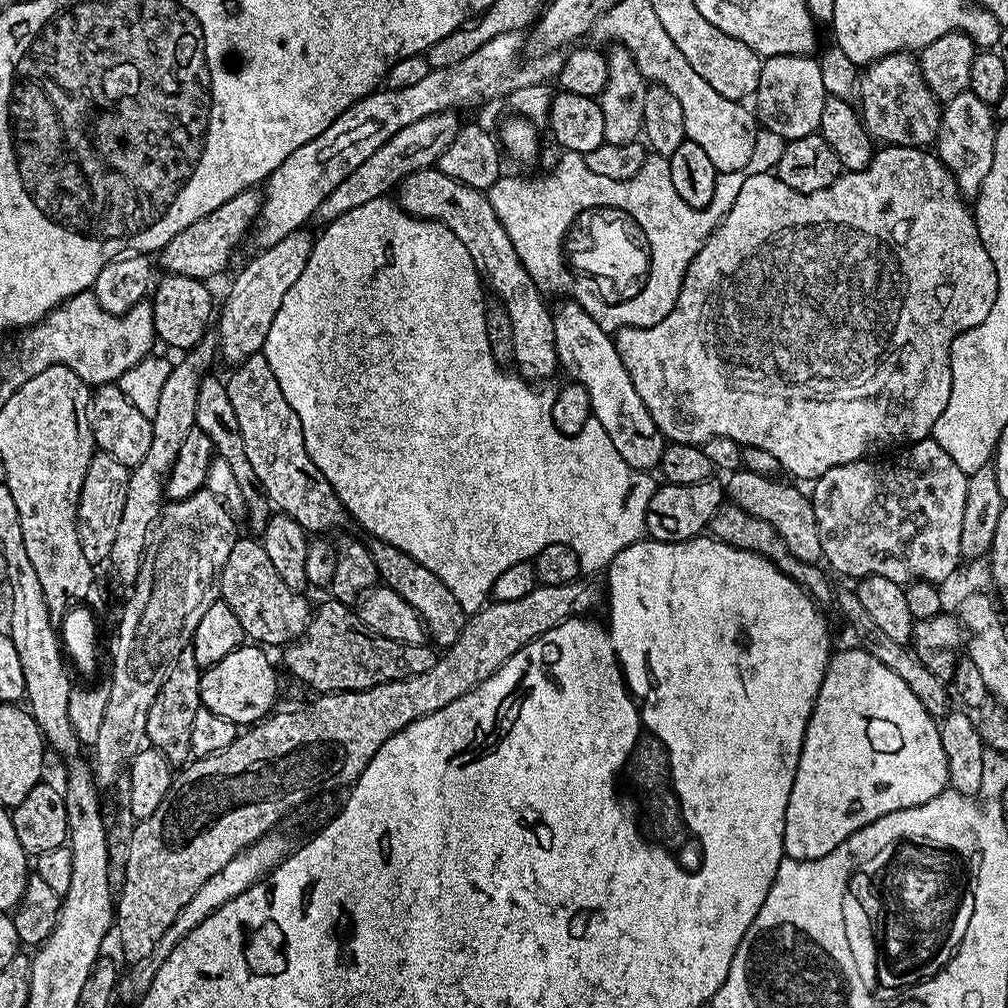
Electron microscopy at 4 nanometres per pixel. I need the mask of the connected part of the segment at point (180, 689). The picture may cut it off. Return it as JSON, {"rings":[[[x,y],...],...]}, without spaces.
{"rings":[[[191,646],[184,648],[182,654],[174,658],[170,670],[166,670],[166,678],[158,690],[158,698],[154,698],[154,706],[150,706],[150,714],[146,718],[147,743],[176,766],[183,765],[189,759],[192,750],[190,726],[194,726],[194,714],[198,714],[202,706],[200,703],[201,671],[202,666],[194,658],[194,650]]]}

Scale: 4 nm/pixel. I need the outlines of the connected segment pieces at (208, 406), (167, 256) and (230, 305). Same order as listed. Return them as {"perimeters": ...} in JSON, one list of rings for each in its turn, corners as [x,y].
{"perimeters":[[[[206,374],[200,380],[198,390],[198,406],[196,407],[196,425],[212,442],[213,451],[224,458],[230,464],[234,478],[238,480],[241,487],[244,502],[244,516],[248,518],[248,526],[253,535],[260,536],[268,525],[272,515],[272,503],[264,492],[264,487],[258,481],[258,474],[254,472],[254,466],[247,459],[246,446],[243,445],[241,431],[238,430],[237,419],[234,416],[234,406],[230,403],[227,385],[218,380],[213,374]]],[[[255,191],[240,192],[230,202],[222,202],[218,210],[210,210],[198,222],[190,222],[186,230],[174,234],[170,242],[160,249],[158,259],[165,269],[165,273],[174,276],[189,276],[195,280],[207,281],[208,276],[216,276],[228,264],[232,251],[240,244],[240,239],[245,239],[250,227],[257,219],[262,200]]],[[[307,231],[291,232],[282,238],[282,242],[274,242],[274,246],[263,249],[240,273],[236,276],[236,281],[232,284],[232,289],[228,292],[228,297],[224,300],[224,309],[219,309],[218,324],[220,320],[220,340],[218,339],[218,348],[229,360],[229,365],[235,366],[241,364],[248,356],[263,349],[266,342],[266,334],[270,334],[270,326],[274,322],[274,314],[278,314],[278,306],[282,306],[282,298],[286,298],[286,290],[298,282],[302,270],[306,270],[306,262],[312,253],[314,243],[313,237],[307,236]]]]}

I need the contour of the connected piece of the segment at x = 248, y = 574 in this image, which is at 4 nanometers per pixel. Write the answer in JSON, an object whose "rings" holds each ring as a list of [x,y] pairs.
{"rings":[[[238,538],[234,542],[230,558],[226,558],[226,566],[222,566],[218,577],[219,599],[234,610],[249,641],[287,646],[299,640],[308,629],[310,607],[307,595],[290,590],[290,586],[278,578],[278,570],[274,570],[274,562],[270,562],[263,543],[256,538],[249,539]]]}

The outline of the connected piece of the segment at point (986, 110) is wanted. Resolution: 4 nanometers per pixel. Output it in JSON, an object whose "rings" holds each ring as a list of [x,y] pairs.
{"rings":[[[971,90],[958,94],[958,98],[943,105],[934,152],[944,164],[945,172],[949,172],[956,180],[956,189],[961,197],[975,198],[980,195],[982,182],[986,182],[986,174],[990,174],[990,162],[994,162],[997,127],[998,120],[993,109]]]}

